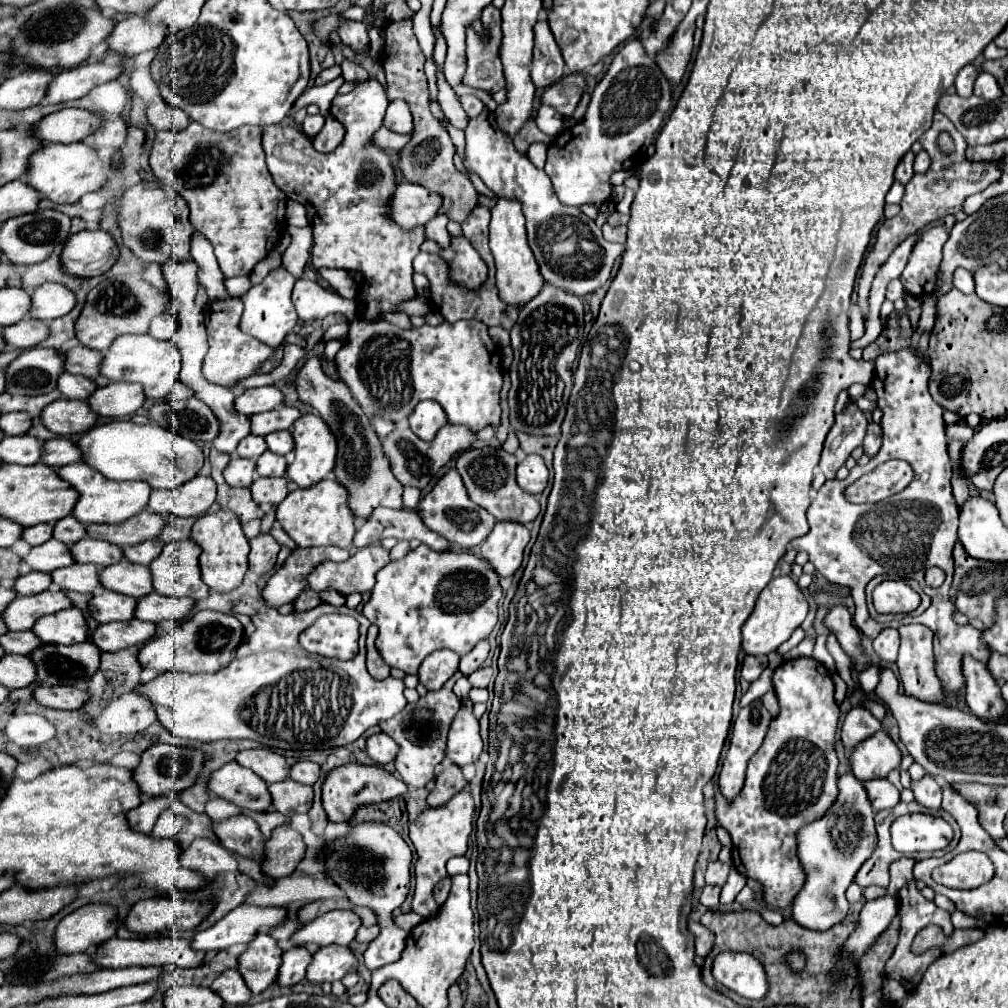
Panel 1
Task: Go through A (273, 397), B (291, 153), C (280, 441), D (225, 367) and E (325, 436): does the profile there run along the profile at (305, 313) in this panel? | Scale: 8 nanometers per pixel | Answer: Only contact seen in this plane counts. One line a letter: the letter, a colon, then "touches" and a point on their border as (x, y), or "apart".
A: apart
B: touches (357, 308)
C: apart
D: apart
E: apart

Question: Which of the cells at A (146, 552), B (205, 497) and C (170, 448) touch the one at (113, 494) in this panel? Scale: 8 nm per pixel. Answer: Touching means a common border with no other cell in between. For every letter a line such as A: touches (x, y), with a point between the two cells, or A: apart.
A: apart
B: touches (148, 499)
C: touches (115, 479)

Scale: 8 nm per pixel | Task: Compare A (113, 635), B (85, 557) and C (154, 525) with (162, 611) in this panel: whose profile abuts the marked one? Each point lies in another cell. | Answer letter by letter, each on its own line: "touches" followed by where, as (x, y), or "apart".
A: touches (145, 620)
B: apart
C: apart

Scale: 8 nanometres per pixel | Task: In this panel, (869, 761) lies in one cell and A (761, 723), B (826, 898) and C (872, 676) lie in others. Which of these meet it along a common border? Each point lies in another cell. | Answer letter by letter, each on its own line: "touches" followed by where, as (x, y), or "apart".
A: apart
B: touches (856, 777)
C: apart

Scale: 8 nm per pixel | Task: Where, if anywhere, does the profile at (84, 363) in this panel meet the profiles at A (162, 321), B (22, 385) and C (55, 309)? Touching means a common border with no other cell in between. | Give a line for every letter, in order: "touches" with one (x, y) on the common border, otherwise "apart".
A: apart
B: touches (63, 360)
C: apart

